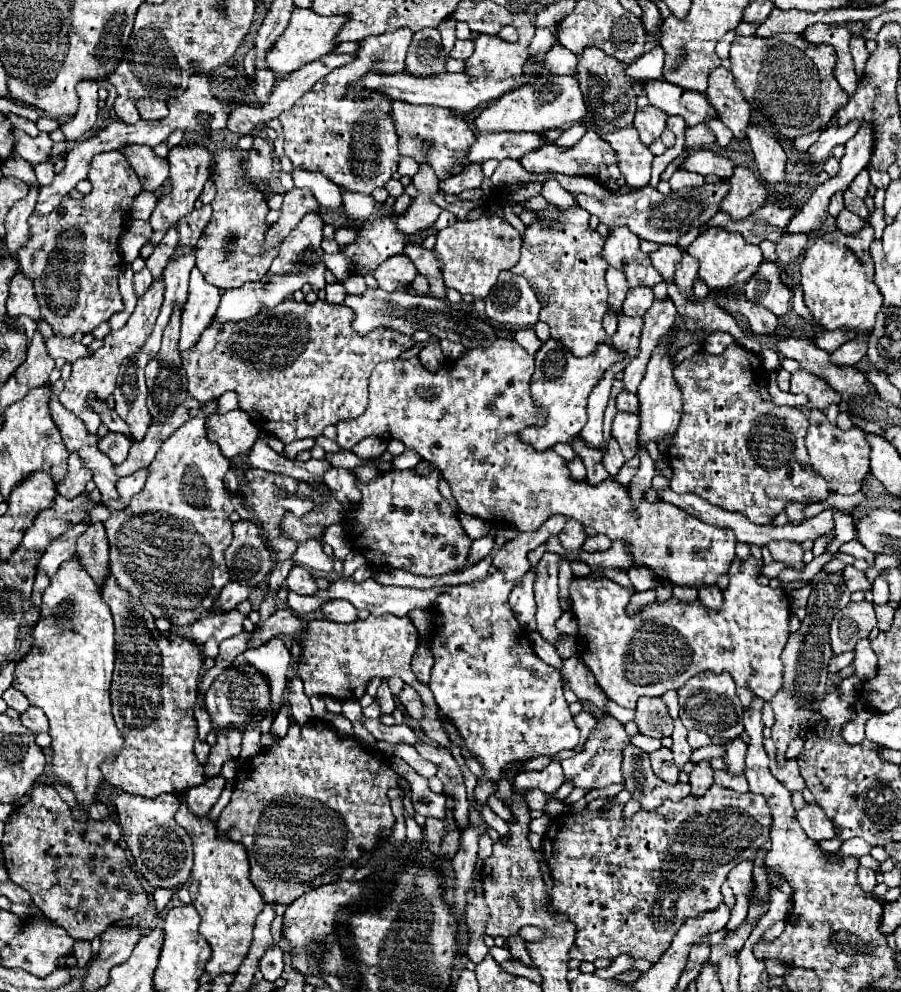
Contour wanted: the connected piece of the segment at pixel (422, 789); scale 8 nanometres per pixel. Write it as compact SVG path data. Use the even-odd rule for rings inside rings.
M391 757L391 769L399 773L411 787L411 803L413 809L425 817L445 817L445 795L435 795L427 787L427 779L421 777L417 771L413 771L403 759Z

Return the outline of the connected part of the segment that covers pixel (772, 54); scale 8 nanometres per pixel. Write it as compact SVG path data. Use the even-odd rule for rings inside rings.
M781 33L767 41L753 39L751 45L731 43L731 73L751 107L759 107L773 119L777 131L789 139L819 131L831 115L847 103L847 93L833 77L835 51L831 45L809 45L803 35Z

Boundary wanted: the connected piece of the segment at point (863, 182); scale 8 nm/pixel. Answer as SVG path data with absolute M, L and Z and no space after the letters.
M861 171L855 179L853 179L853 183L849 185L849 189L857 195L857 197L865 197L867 195L867 189L869 189L869 185L871 185L871 179L869 179L869 171Z

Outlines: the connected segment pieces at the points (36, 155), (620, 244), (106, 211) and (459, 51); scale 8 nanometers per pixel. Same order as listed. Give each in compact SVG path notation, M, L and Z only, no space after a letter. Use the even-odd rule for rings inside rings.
M13 129L11 133L15 137L15 151L27 159L31 165L37 165L41 161L47 161L51 155L51 147L53 141L49 137L49 133L39 133L37 137L29 137L27 133Z
M609 229L603 245L603 259L611 267L625 273L629 287L653 287L663 281L651 265L651 257L647 253L641 253L639 237L635 237L635 233L629 229Z
M107 151L107 153L95 155L93 161L91 161L91 165L89 165L89 181L91 181L91 185L93 185L93 191L91 191L85 199L76 200L70 198L68 195L63 198L59 205L61 217L55 217L55 211L49 213L49 215L35 215L35 213L33 213L33 215L29 217L29 241L25 243L25 247L21 247L21 249L17 251L17 261L19 261L21 271L25 273L25 277L29 277L29 279L35 281L35 293L37 293L37 301L39 301L39 305L41 305L41 317L53 327L53 331L55 331L57 337L73 337L77 331L81 331L81 333L91 333L97 325L101 325L101 323L107 321L111 315L115 315L115 313L119 313L119 311L123 309L123 299L121 299L121 293L119 293L119 287L117 287L117 277L119 277L119 269L121 269L121 255L119 255L119 251L117 251L117 243L119 243L119 237L121 237L121 233L123 233L123 221L125 221L127 215L129 215L131 203L133 203L135 197L143 191L143 187L141 187L141 183L139 183L139 179L137 179L135 171L133 171L133 169L129 167L129 163L125 161L125 157L123 157L121 151Z
M467 39L467 41L457 41L455 47L451 49L449 57L453 57L453 59L463 59L463 61L465 61L465 59L471 57L471 53L473 53L473 41Z

